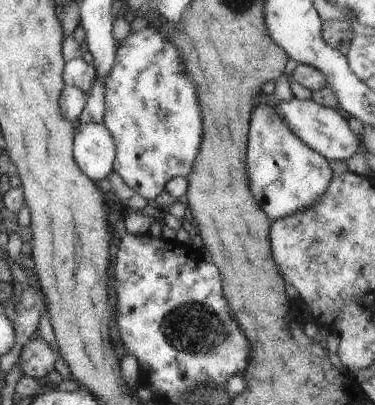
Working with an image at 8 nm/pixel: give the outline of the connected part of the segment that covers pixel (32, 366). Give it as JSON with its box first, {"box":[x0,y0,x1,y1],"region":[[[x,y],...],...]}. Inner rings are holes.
{"box":[18,338,54,379],"region":[[[42,338],[26,341],[18,360],[22,367],[22,376],[34,379],[46,376],[53,369],[54,357],[54,352]]]}

